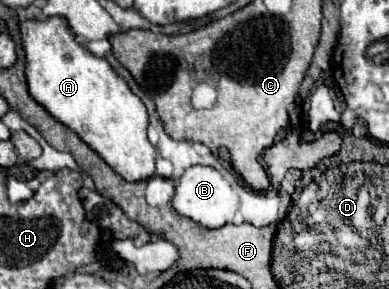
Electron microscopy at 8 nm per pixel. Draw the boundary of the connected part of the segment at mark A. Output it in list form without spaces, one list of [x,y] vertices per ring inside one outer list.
[[[59,18],[21,22],[25,76],[29,94],[59,122],[75,130],[107,166],[127,182],[143,182],[155,174],[157,148],[147,140],[147,108],[129,90],[105,58],[97,58],[71,38]]]

